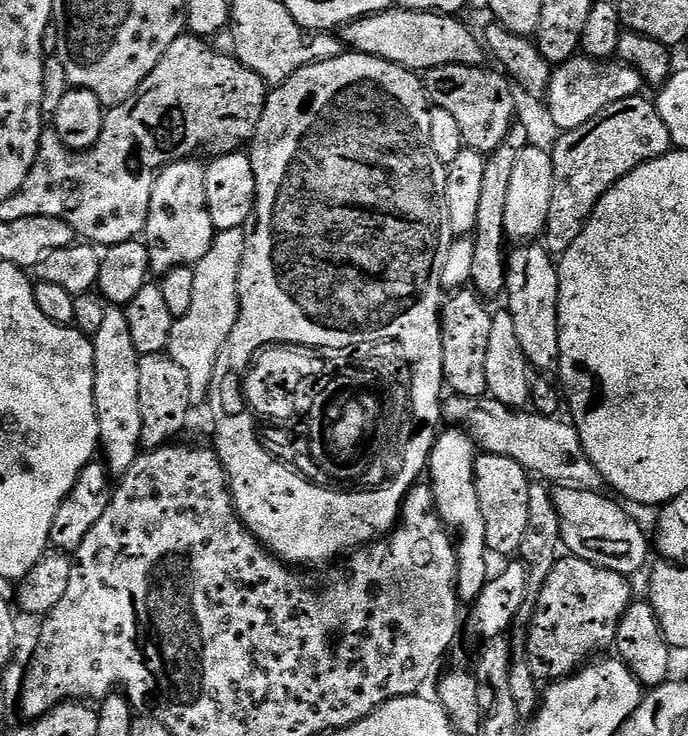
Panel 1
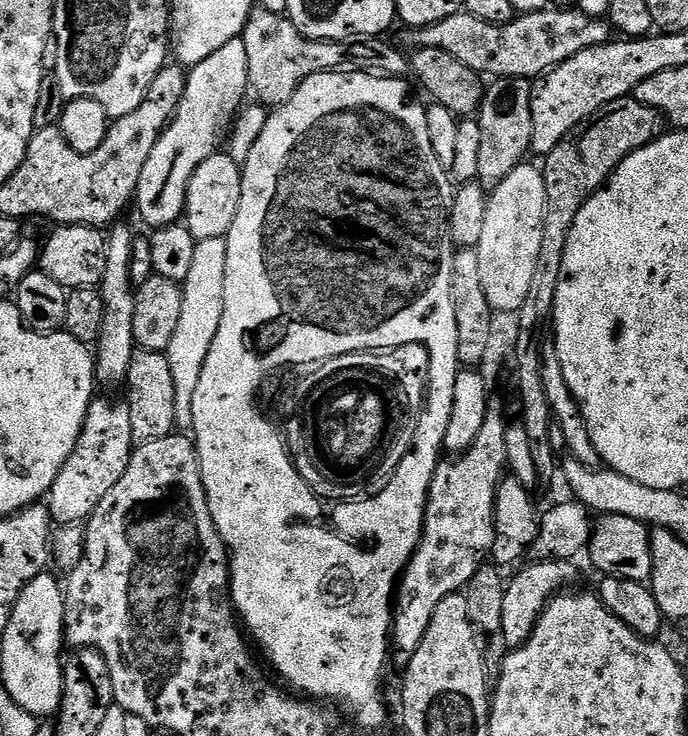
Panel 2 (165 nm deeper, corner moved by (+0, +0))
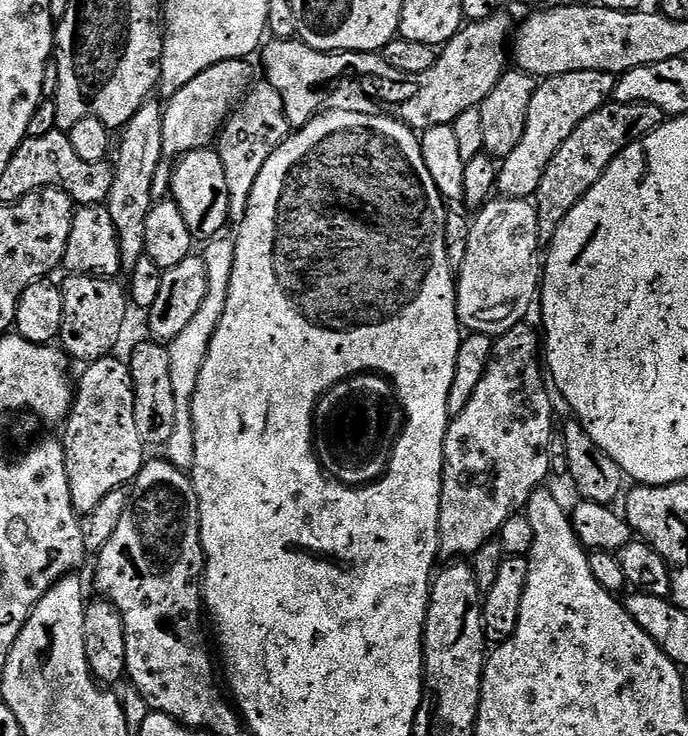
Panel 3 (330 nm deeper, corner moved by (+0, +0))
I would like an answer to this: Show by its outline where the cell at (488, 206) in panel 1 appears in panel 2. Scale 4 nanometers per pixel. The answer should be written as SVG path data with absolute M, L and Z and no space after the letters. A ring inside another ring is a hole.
M493 79L485 87L484 100L480 103L478 121L481 126L481 149L478 150L477 181L486 190L493 190L507 178L517 166L523 163L532 145L534 118L532 117L531 79Z

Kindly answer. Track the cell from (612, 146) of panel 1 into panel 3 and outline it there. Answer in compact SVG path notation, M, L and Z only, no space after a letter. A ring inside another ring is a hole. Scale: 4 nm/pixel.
M615 102L605 103L603 108L599 108L590 118L586 118L562 142L558 154L546 168L546 174L542 176L542 182L538 186L534 197L537 216L540 219L540 230L545 237L551 238L555 235L561 222L578 206L578 202L606 174L610 162L626 150L635 140L641 140L644 136L649 136L655 128L664 125L665 114L658 110L658 106L653 104L618 104Z

